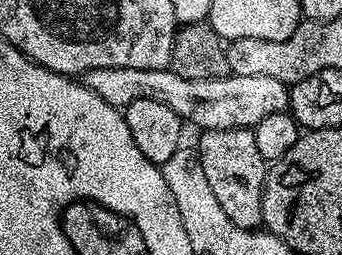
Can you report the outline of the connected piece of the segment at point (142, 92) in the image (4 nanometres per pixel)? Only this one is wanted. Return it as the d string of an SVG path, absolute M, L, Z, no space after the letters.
M94 68L82 75L84 85L102 96L106 104L123 108L134 104L134 100L158 100L174 112L185 123L200 126L201 131L242 128L247 130L258 124L258 120L274 112L288 110L289 87L274 76L238 76L228 73L224 78L187 79L176 75L169 68Z

